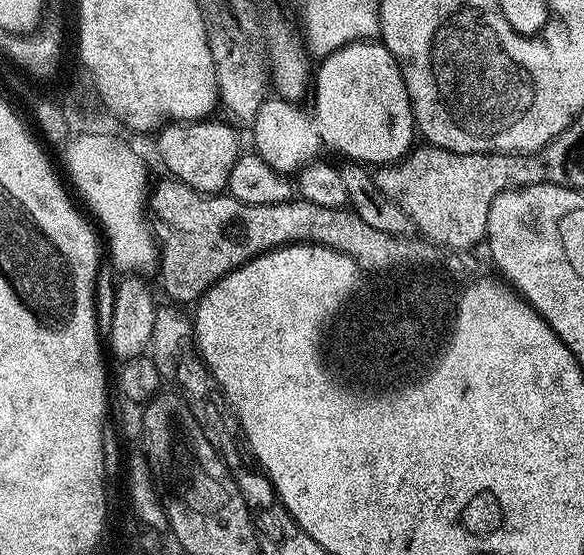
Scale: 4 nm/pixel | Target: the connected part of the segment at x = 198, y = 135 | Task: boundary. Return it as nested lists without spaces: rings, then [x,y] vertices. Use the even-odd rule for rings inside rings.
[[[213,120],[170,123],[156,134],[157,153],[169,168],[168,176],[206,195],[220,194],[228,186],[231,167],[235,167],[239,156],[236,131],[221,121]]]

